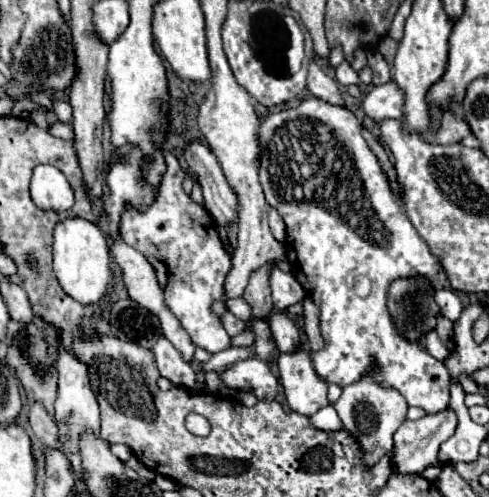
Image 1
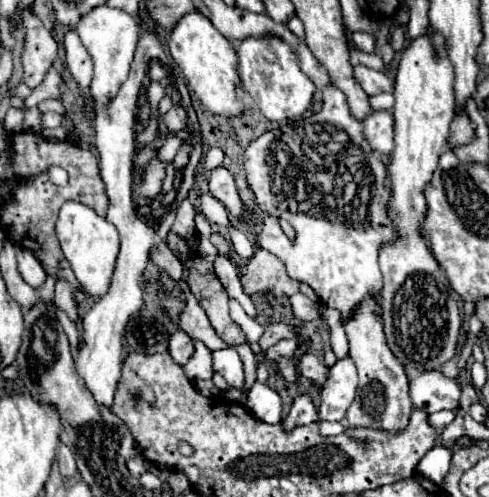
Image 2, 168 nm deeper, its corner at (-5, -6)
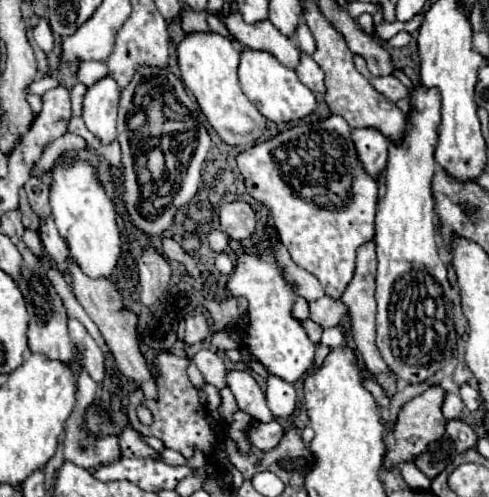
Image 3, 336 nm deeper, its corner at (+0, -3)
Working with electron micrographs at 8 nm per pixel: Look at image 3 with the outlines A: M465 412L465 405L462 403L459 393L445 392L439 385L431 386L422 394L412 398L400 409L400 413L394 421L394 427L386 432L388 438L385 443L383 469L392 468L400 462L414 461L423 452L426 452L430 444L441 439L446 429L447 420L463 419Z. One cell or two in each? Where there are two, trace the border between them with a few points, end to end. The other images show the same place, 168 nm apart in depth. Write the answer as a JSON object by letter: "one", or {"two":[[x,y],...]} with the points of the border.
{"A":{"two":[[445,392],[440,408],[441,413],[447,419]]}}

